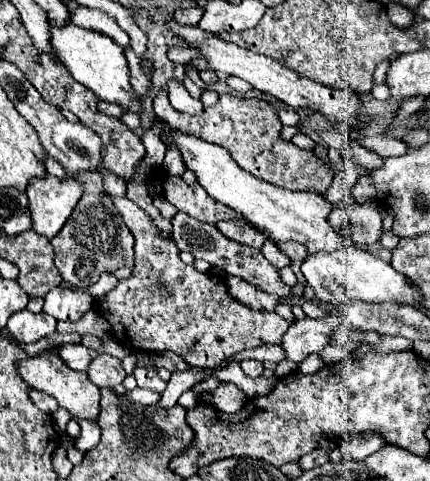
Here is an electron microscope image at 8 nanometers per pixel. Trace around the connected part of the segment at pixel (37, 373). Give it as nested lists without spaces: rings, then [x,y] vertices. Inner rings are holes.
[[[42,354],[42,356],[34,356],[34,358],[26,358],[22,362],[18,362],[18,370],[20,374],[26,378],[26,382],[30,386],[34,386],[40,392],[46,392],[50,396],[54,396],[58,400],[58,404],[62,408],[66,408],[76,420],[90,420],[90,422],[98,422],[98,414],[100,414],[100,390],[90,382],[86,372],[76,372],[70,370],[58,356],[54,354]]]

